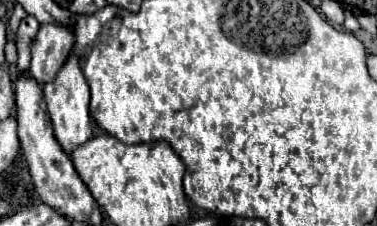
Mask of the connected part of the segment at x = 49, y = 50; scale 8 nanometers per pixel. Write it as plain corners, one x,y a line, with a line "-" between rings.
43,24
33,40
31,74
39,84
47,84
57,76
61,64
73,50
73,30
63,24

